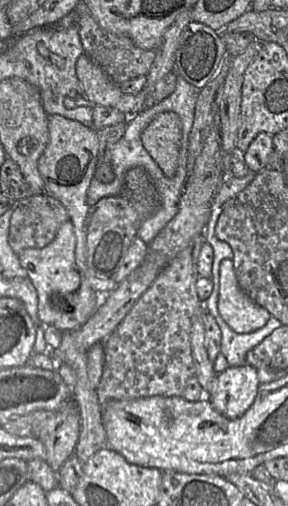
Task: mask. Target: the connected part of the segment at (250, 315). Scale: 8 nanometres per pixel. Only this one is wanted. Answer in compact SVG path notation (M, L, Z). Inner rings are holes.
M225 259L220 265L217 308L220 317L238 334L253 333L262 328L271 318L267 309L255 303L240 289L232 259Z

